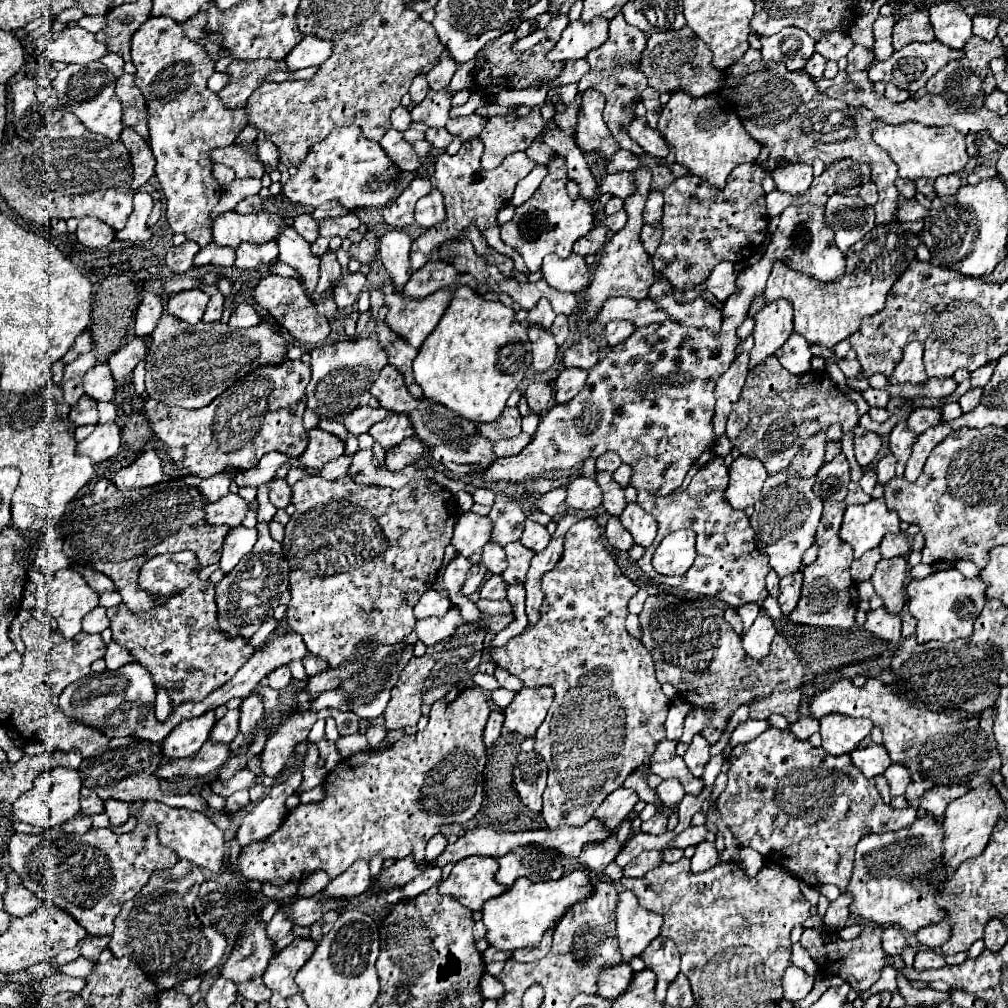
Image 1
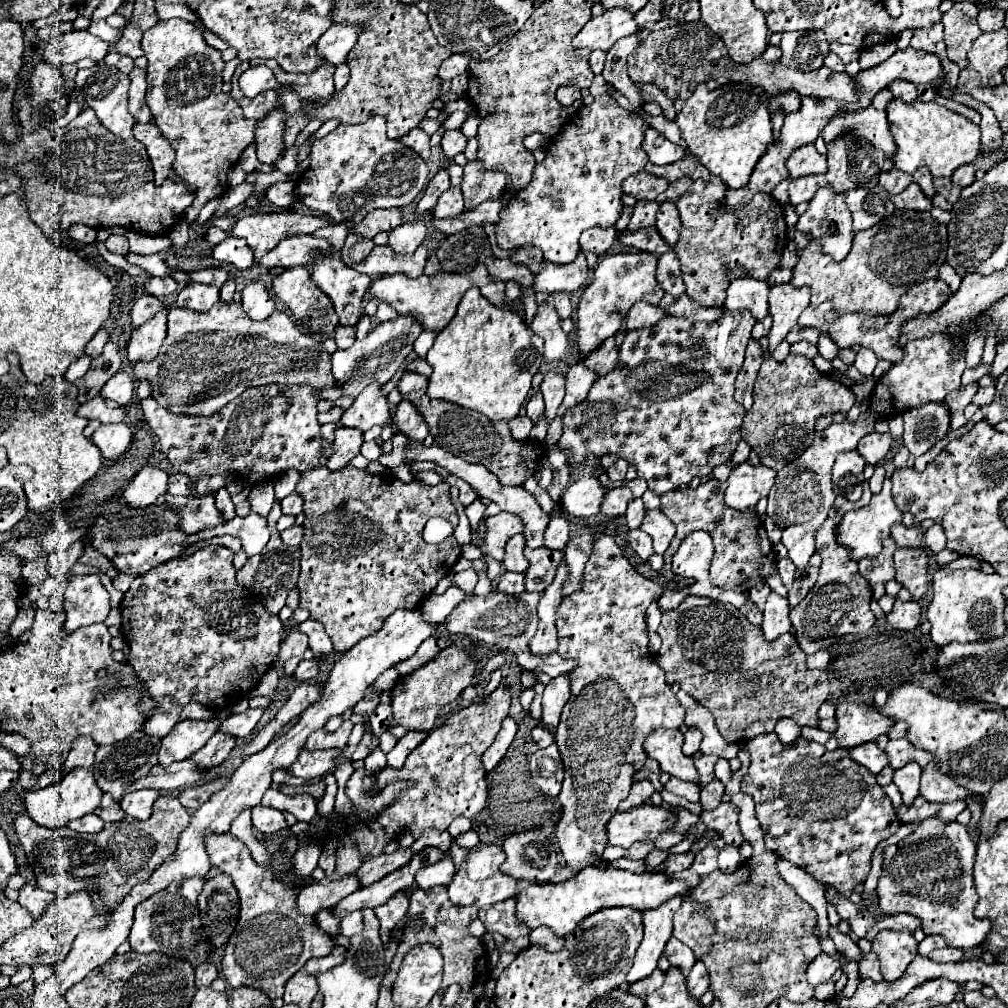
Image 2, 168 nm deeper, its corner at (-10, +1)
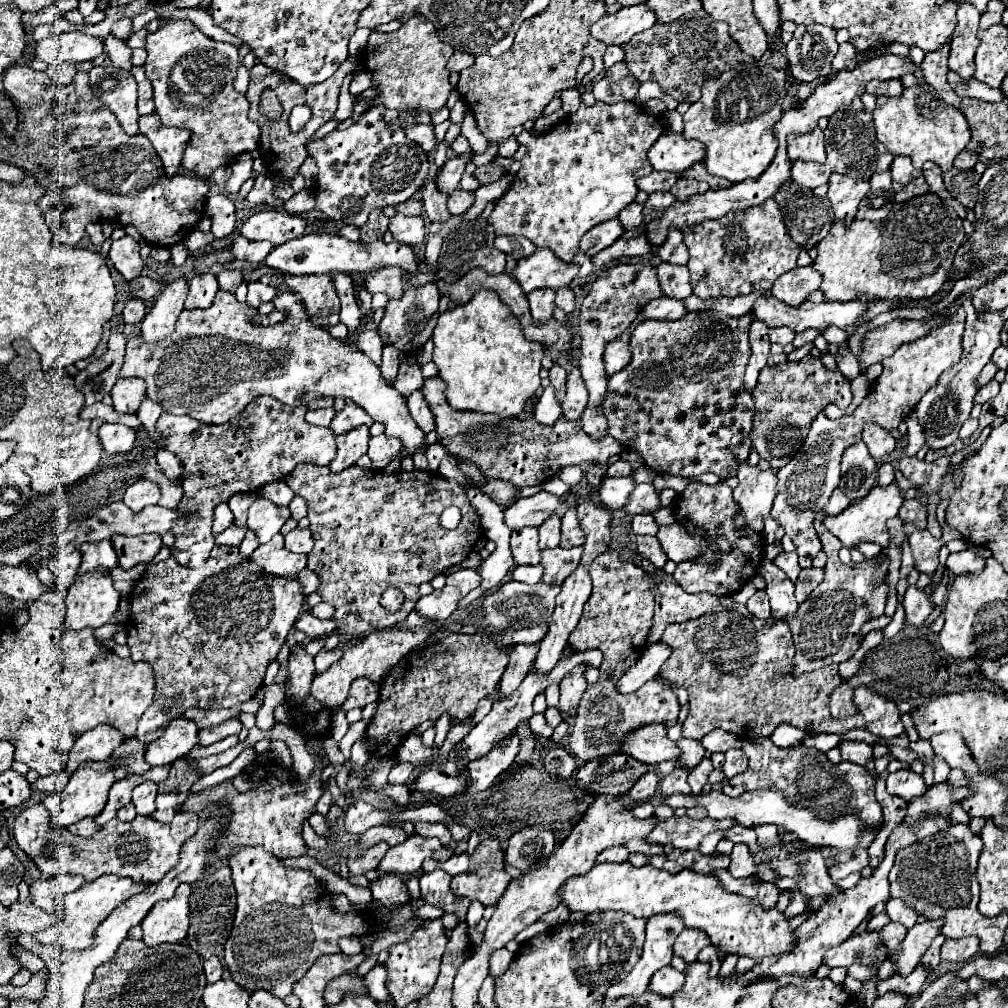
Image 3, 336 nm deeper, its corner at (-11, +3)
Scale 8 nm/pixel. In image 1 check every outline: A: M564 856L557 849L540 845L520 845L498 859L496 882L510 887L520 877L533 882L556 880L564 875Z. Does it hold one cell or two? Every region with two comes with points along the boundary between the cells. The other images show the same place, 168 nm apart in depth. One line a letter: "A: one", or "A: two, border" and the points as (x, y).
A: one

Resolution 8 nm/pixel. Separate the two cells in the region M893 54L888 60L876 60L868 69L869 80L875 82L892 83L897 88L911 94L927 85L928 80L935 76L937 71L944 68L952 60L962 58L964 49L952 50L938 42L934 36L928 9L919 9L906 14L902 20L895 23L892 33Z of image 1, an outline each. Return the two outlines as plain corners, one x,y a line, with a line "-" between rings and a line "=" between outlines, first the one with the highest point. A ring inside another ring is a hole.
919,9
906,14
902,20
895,23
892,33
894,51
901,50
912,42
932,42
935,40
928,9
=
937,39
932,42
912,42
908,46
904,46
901,50
894,51
888,60
876,60
868,69
869,80
875,82
892,83
897,88
906,90
911,94
917,92
920,88
927,85
928,80
935,76
937,71
944,68
952,60
962,58
964,56
964,49
952,50
948,46
944,46

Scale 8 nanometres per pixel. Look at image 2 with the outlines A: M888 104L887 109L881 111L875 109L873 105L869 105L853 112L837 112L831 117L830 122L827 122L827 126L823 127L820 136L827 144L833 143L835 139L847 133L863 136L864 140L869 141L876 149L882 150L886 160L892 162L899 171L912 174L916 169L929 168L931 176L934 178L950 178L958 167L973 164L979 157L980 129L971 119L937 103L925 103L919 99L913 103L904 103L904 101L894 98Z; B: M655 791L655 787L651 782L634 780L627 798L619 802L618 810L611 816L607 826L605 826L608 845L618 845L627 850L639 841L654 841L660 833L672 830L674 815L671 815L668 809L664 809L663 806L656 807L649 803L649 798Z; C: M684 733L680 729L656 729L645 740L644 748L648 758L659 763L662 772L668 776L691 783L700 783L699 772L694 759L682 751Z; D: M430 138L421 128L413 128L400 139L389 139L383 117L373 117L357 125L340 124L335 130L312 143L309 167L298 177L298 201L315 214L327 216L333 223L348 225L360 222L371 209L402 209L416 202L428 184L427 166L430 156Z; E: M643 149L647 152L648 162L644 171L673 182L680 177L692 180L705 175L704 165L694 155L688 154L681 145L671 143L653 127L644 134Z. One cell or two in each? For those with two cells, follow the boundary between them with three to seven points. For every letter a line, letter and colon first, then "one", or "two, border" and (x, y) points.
A: two, border (886, 110), (888, 129), (896, 147), (893, 162)
B: two, border (648, 803), (633, 806), (626, 810), (618, 810)
C: one
D: two, border (400, 139), (404, 145), (414, 150), (425, 162)
E: two, border (687, 153), (677, 160), (666, 164), (659, 165), (650, 160), (648, 161)

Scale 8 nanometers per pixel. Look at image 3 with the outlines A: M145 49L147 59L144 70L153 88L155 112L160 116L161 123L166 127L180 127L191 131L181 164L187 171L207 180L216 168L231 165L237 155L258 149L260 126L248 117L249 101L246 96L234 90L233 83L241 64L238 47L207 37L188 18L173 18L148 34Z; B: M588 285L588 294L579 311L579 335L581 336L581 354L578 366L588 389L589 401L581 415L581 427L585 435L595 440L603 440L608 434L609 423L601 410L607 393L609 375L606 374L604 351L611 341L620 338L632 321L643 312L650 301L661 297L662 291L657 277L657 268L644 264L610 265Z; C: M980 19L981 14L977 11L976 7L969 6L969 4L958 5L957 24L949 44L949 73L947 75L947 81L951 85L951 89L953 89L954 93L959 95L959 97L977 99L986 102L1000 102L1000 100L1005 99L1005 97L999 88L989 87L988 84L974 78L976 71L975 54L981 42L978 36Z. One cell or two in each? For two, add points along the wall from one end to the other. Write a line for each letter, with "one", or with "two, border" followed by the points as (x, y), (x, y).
A: one
B: one
C: two, border (949, 71), (956, 72), (965, 81), (973, 78)

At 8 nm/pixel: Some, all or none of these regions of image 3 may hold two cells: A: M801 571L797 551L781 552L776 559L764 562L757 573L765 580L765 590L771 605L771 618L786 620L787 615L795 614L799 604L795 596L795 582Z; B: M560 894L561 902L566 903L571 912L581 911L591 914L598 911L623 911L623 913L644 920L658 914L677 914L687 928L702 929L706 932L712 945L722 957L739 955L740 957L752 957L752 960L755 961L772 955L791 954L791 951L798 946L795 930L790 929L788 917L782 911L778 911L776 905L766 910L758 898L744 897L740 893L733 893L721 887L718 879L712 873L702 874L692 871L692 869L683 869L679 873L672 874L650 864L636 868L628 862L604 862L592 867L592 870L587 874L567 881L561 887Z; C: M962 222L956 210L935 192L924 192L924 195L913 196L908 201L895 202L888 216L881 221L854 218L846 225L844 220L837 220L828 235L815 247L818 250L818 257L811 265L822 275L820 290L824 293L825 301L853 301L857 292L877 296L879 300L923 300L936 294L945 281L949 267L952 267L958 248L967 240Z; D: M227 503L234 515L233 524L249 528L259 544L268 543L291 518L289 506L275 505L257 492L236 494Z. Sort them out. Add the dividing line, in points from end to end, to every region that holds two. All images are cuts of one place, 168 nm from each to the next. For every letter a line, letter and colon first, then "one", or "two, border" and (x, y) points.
A: two, border (773, 561), (783, 572), (794, 583)
B: one
C: one
D: two, border (260, 497), (247, 510), (247, 527)

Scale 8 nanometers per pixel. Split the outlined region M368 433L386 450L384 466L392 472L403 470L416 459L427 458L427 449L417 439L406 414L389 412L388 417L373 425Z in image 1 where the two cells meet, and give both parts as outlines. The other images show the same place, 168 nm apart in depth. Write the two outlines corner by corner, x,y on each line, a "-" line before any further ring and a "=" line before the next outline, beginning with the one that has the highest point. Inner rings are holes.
389,412
388,417
373,425
368,433
386,451
401,444
407,438
416,437
409,416
397,412
=
417,437
407,438
401,444
387,449
385,452
385,467
392,472
403,470
412,465
416,459
427,458
427,449

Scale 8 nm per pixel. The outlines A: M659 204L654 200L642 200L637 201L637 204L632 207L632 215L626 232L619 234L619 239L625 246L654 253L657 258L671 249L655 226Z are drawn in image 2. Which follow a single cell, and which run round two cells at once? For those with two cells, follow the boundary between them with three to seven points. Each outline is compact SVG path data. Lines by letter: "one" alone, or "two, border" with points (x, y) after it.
A: two, border (654, 226), (650, 225), (626, 232)

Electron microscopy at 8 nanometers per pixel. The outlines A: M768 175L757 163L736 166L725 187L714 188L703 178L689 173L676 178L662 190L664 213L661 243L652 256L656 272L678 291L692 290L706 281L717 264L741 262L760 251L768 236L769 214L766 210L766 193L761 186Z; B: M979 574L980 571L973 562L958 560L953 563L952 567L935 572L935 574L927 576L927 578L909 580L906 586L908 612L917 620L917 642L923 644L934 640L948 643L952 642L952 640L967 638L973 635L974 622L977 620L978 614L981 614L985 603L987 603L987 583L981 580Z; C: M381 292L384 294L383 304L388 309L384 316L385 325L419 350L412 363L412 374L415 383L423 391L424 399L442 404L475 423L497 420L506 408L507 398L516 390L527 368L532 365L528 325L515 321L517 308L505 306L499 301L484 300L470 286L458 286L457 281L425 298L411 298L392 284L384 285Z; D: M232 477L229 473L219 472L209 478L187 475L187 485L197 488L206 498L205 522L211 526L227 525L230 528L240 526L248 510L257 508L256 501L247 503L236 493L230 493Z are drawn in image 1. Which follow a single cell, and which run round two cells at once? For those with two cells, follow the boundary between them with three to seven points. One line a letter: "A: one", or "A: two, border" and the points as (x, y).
A: one
B: two, border (952, 566), (969, 578), (978, 576)
C: two, border (458, 287), (454, 290), (440, 320), (418, 348)
D: two, border (230, 493), (223, 495), (216, 501), (206, 501)

